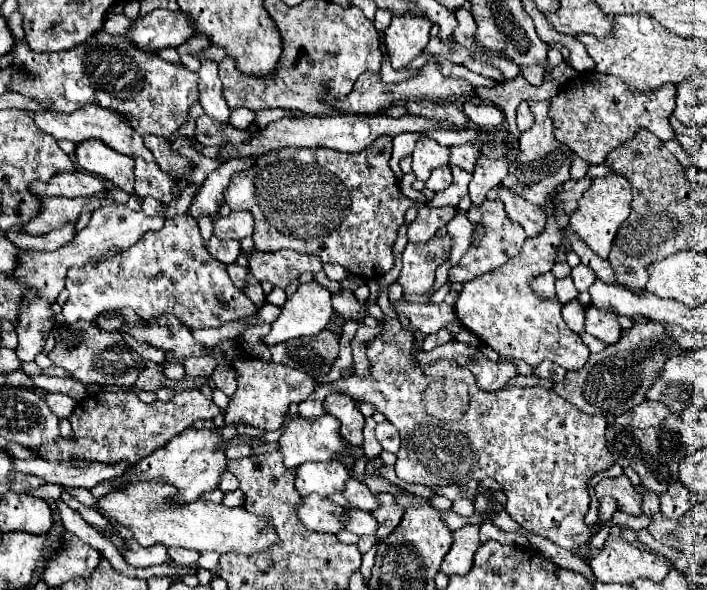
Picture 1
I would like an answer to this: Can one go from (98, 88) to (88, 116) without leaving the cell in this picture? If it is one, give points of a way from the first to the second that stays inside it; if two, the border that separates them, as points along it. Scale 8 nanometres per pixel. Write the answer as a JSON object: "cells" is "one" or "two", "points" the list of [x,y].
{"cells":"two","points":[[48,111],[76,111],[88,104],[98,105],[112,110],[113,113],[123,114],[128,119],[129,125],[135,130],[135,133],[140,134]]}

